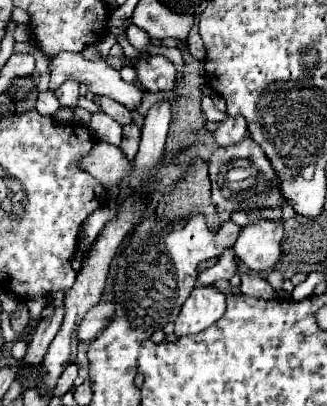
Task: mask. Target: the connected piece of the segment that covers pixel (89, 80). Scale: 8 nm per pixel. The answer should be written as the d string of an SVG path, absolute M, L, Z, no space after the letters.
M58 53L58 55L50 55L48 57L48 67L50 67L50 83L48 83L48 89L50 91L54 91L66 79L78 79L80 83L84 83L88 87L90 93L112 97L112 99L120 101L122 105L126 105L128 109L132 109L132 107L136 109L140 105L142 97L144 97L144 91L140 91L132 83L122 81L120 75L118 75L118 71L112 69L104 59L90 61L90 59L84 59L82 53Z

